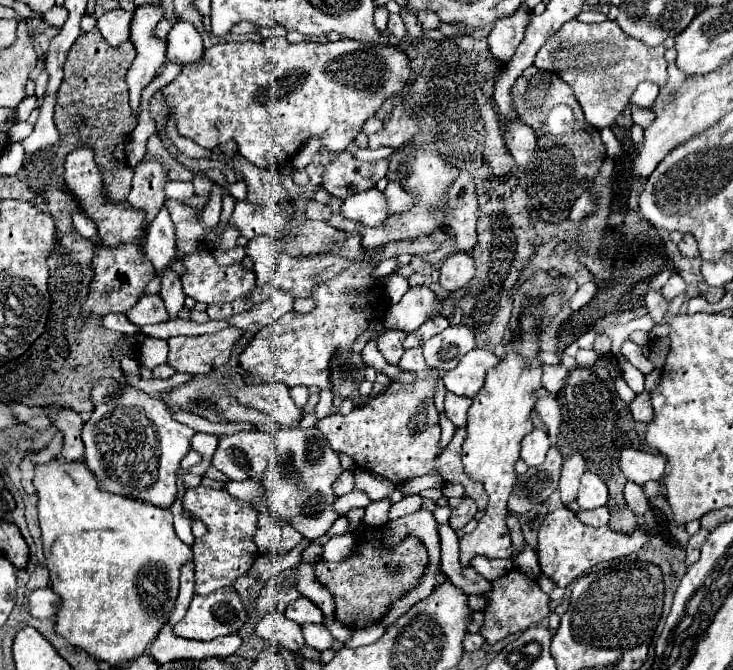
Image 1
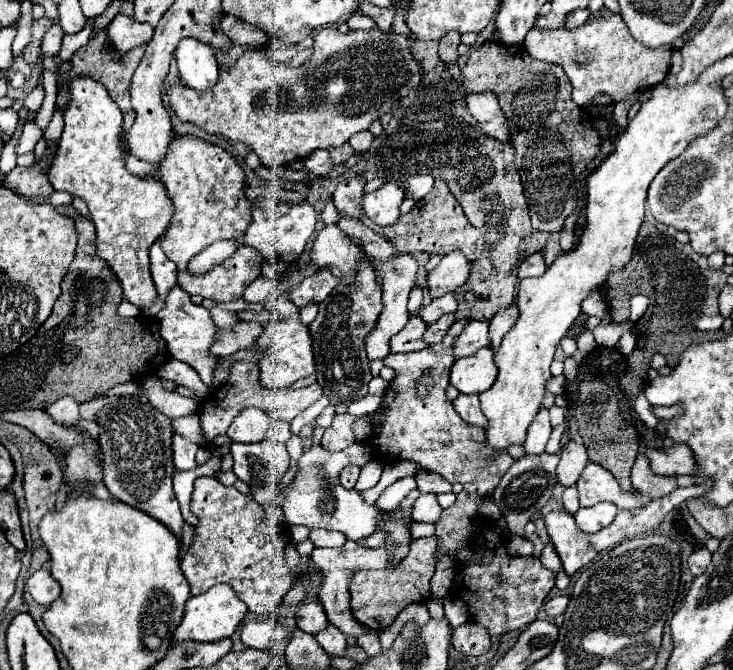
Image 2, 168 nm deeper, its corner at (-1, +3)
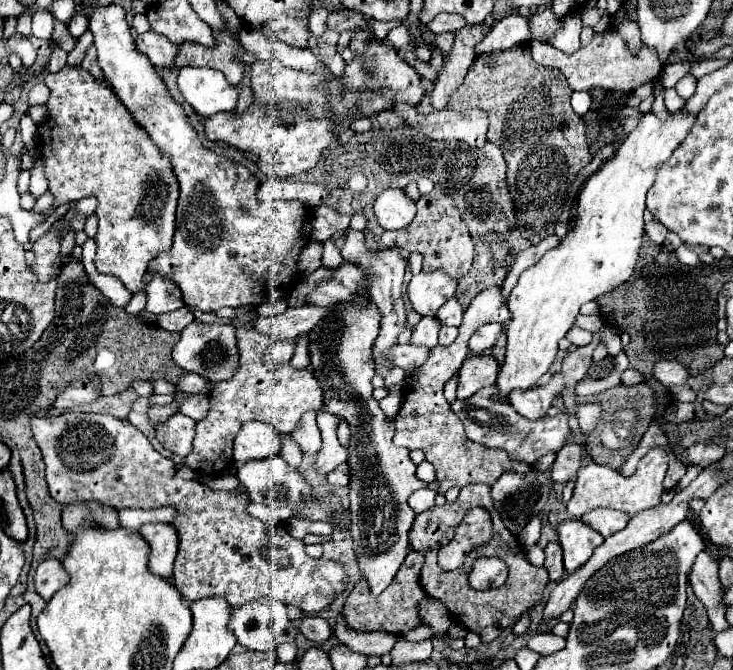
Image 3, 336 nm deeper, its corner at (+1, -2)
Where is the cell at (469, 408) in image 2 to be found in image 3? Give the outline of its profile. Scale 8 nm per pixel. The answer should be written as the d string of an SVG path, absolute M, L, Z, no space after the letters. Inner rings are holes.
M485 387L483 391L477 391L473 397L469 397L467 401L455 401L451 403L451 409L455 411L455 415L463 421L467 437L471 441L477 441L485 447L493 447L493 449L503 449L507 451L507 455L515 461L525 461L525 463L535 463L541 455L545 453L557 453L571 429L569 429L569 415L565 413L557 413L555 417L543 417L543 419L527 419L523 415L519 415L509 403L495 403L495 399L491 399L491 395L495 395L495 391L499 391L499 387Z

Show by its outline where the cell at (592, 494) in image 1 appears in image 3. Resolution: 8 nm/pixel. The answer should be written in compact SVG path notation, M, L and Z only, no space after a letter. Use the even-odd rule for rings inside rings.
M655 447L651 449L637 465L635 473L631 477L625 477L621 475L617 469L611 469L607 465L599 465L599 463L593 463L589 461L587 465L583 465L577 473L577 481L575 481L575 489L573 489L573 497L571 501L567 503L567 511L573 515L573 517L581 517L585 515L585 511L591 511L591 509L599 509L599 507L605 507L605 509L621 509L625 511L627 515L635 515L639 511L645 511L645 509L651 509L655 505L661 503L661 493L663 493L663 477L665 477L665 471L667 471L667 465L669 465L669 459L667 459L667 451L661 449L661 447Z

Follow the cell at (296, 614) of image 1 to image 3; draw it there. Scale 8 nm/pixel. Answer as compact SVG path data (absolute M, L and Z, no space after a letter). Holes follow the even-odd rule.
M305 617L305 619L301 621L299 629L301 629L301 633L303 633L307 639L311 639L311 641L315 641L315 643L323 643L323 641L327 641L329 635L331 635L329 623L327 623L325 619L321 619L321 617Z

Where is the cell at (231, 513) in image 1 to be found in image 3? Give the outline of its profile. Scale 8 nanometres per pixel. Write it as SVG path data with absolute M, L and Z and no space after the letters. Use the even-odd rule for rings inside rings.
M69 411L57 417L35 417L31 421L33 437L43 453L47 465L45 477L49 485L49 495L59 505L75 505L97 501L113 509L157 509L157 507L175 507L177 517L173 527L179 535L179 553L175 559L175 587L187 601L223 597L229 605L241 605L257 597L273 597L285 603L285 609L299 607L303 613L316 615L325 611L337 595L347 587L347 571L341 563L319 557L313 559L305 553L305 543L293 539L285 529L285 541L275 535L271 523L251 517L245 511L249 503L247 495L235 495L233 491L211 491L207 485L197 481L185 481L177 477L175 463L157 453L151 441L129 421L119 419L107 413L81 413Z

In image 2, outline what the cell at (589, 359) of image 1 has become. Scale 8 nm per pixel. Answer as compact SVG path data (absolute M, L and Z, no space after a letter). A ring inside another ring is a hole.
M587 330L587 332L583 332L579 338L577 338L577 344L579 344L579 350L581 352L591 352L595 346L597 346L597 342L595 342L595 338L593 338L593 334Z

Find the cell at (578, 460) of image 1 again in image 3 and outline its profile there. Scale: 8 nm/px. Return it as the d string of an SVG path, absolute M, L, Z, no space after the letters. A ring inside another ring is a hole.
M567 443L555 457L553 467L549 469L551 479L557 483L567 483L571 477L577 475L581 467L581 449L577 443Z

